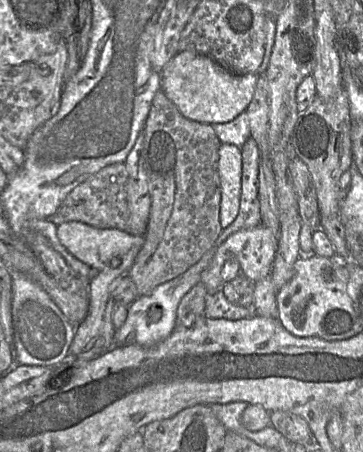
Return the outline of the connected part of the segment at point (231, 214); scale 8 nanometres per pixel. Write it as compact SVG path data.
M222 143L219 148L218 172L221 202L220 224L229 227L237 218L242 194L242 153L232 144Z

